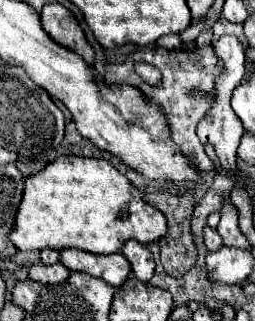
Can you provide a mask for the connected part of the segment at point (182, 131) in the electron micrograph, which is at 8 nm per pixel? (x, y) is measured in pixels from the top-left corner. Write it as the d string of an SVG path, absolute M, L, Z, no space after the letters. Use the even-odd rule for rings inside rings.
M154 46L148 50L140 50L136 54L132 54L126 62L122 64L108 64L106 72L104 72L104 80L106 84L132 84L132 86L140 86L140 90L146 94L146 98L150 98L152 102L160 104L168 122L172 124L172 138L174 142L180 146L182 154L192 158L194 164L200 170L216 170L214 162L208 158L208 154L204 152L202 142L196 136L196 124L198 120L202 120L202 116L210 110L210 106L216 102L216 88L214 88L214 78L218 74L216 64L220 64L220 60L214 54L214 46L202 46L196 50L166 50L162 46ZM134 62L148 62L148 64L156 64L156 68L162 72L162 80L156 86L146 84L136 72L134 72Z

